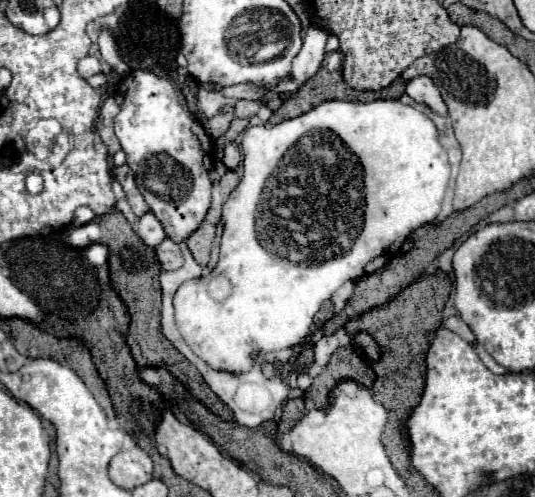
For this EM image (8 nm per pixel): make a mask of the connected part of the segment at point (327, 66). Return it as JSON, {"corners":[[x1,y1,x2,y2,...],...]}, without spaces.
{"corners":[[328,53,326,59,324,59,324,67,320,67,320,71,310,79,306,81,306,85,302,85,302,89,294,91,288,101,276,109,268,121,268,125,276,125,276,123,282,123,286,119,292,119,292,117,298,117,306,111,310,111,312,107,328,101,328,99,348,99,348,101,374,101,374,99,384,99,384,97,392,97,392,99,398,99,402,93,404,93,404,87,406,87,406,81,402,81,402,77,398,77,394,83,390,83,386,89,378,89,378,91,354,91,352,87,348,87,342,79,342,55,338,53]]}

